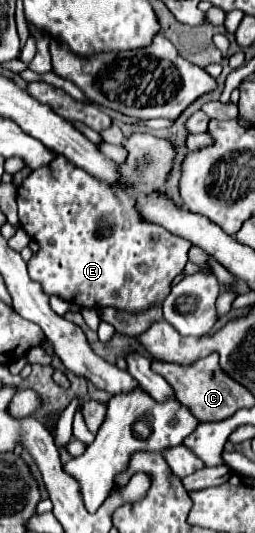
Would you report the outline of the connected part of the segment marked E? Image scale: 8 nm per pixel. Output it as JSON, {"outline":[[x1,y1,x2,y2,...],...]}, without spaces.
{"outline":[[57,155,51,167,39,167,17,189,19,223,27,235,39,245,39,251,27,261,29,277,41,283,47,295,57,295,67,303,79,307,103,309,113,307,127,313,139,313,151,309,151,305,163,301,171,291,173,279,183,273,187,263,189,241,169,233,167,229,147,223,135,211,135,195,109,187,87,171,71,165,63,155]]}

